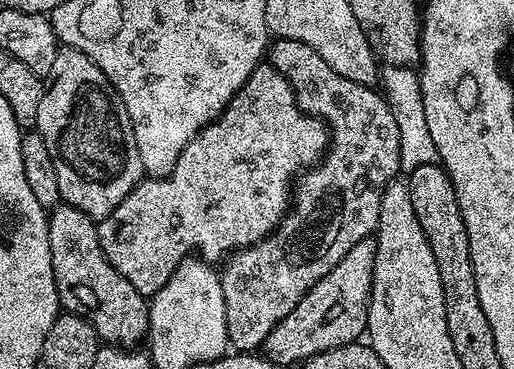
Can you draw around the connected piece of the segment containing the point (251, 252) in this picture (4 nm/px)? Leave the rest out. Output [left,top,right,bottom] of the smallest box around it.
[219,38,400,353]

